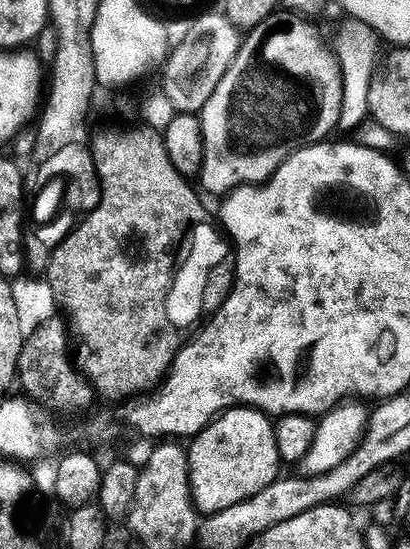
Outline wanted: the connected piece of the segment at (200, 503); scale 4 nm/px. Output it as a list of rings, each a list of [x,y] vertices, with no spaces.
[[[228,407],[226,411],[216,415],[207,426],[202,427],[190,443],[191,447],[186,448],[187,472],[191,482],[191,500],[195,502],[196,512],[200,516],[206,517],[221,509],[229,509],[229,505],[237,505],[237,501],[245,501],[253,497],[253,493],[261,493],[265,485],[280,478],[281,460],[277,453],[275,428],[272,420],[254,407]]]

